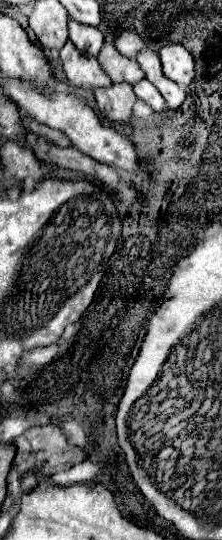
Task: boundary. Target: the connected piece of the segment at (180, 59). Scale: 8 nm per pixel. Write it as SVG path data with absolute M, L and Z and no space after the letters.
M166 45L158 53L160 53L164 75L168 79L176 81L182 87L186 87L194 81L194 77L196 77L194 59L182 45Z

